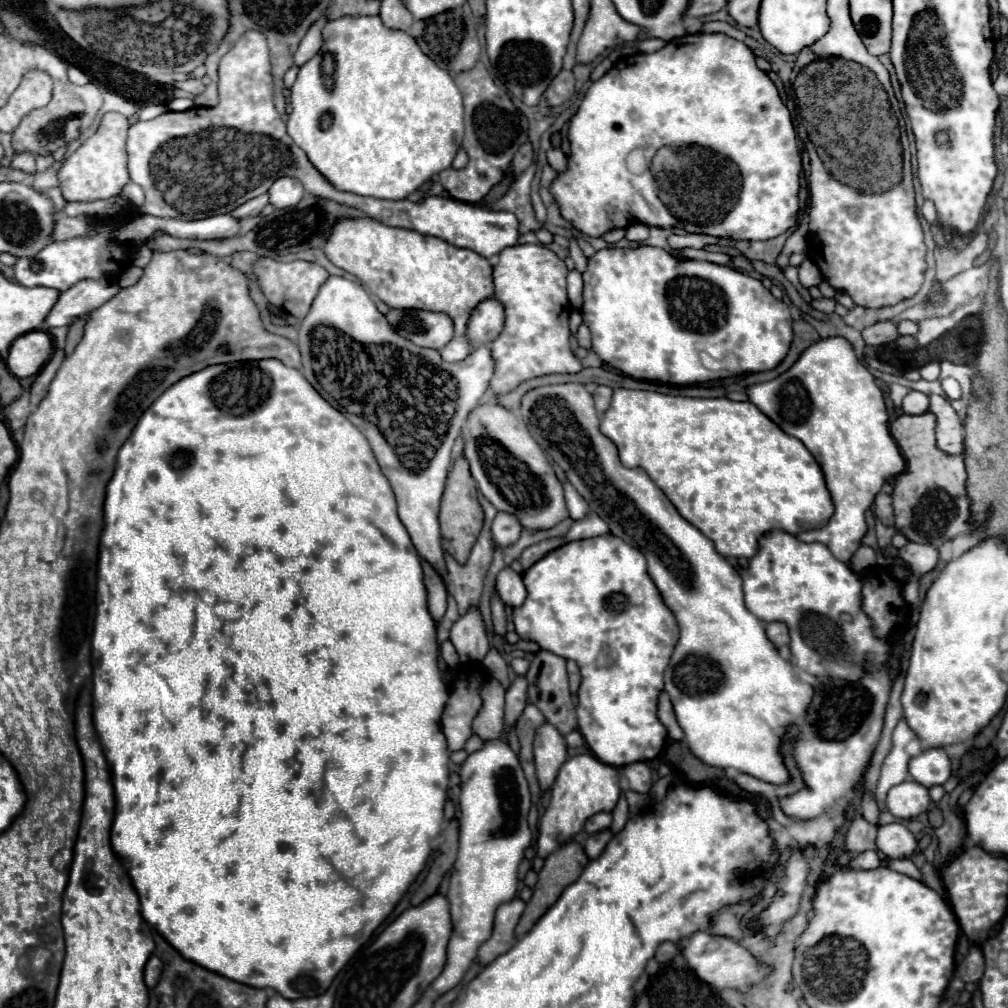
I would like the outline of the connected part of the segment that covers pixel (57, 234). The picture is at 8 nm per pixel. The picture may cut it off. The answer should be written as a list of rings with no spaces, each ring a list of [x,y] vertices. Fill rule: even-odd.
[[[58,214],[54,220],[52,238],[54,240],[68,240],[72,236],[84,236],[88,234],[88,222],[82,218],[70,218],[64,214]]]

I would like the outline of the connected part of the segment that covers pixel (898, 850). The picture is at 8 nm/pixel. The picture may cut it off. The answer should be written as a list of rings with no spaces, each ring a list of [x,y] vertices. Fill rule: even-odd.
[[[900,822],[878,826],[876,846],[886,858],[910,858],[916,850],[916,844],[914,834]]]

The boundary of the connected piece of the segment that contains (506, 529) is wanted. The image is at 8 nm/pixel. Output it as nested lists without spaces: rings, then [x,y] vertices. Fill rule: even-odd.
[[[498,512],[492,524],[492,536],[498,546],[510,546],[518,542],[522,530],[524,526],[520,524],[520,520],[508,512]]]

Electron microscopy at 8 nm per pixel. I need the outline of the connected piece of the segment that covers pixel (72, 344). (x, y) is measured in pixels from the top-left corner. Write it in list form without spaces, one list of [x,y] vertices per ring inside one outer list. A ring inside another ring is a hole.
[[[76,320],[76,322],[70,326],[68,336],[66,336],[66,348],[64,348],[66,354],[70,354],[70,352],[76,348],[76,344],[80,342],[80,338],[82,338],[82,326],[84,326],[82,320]]]

